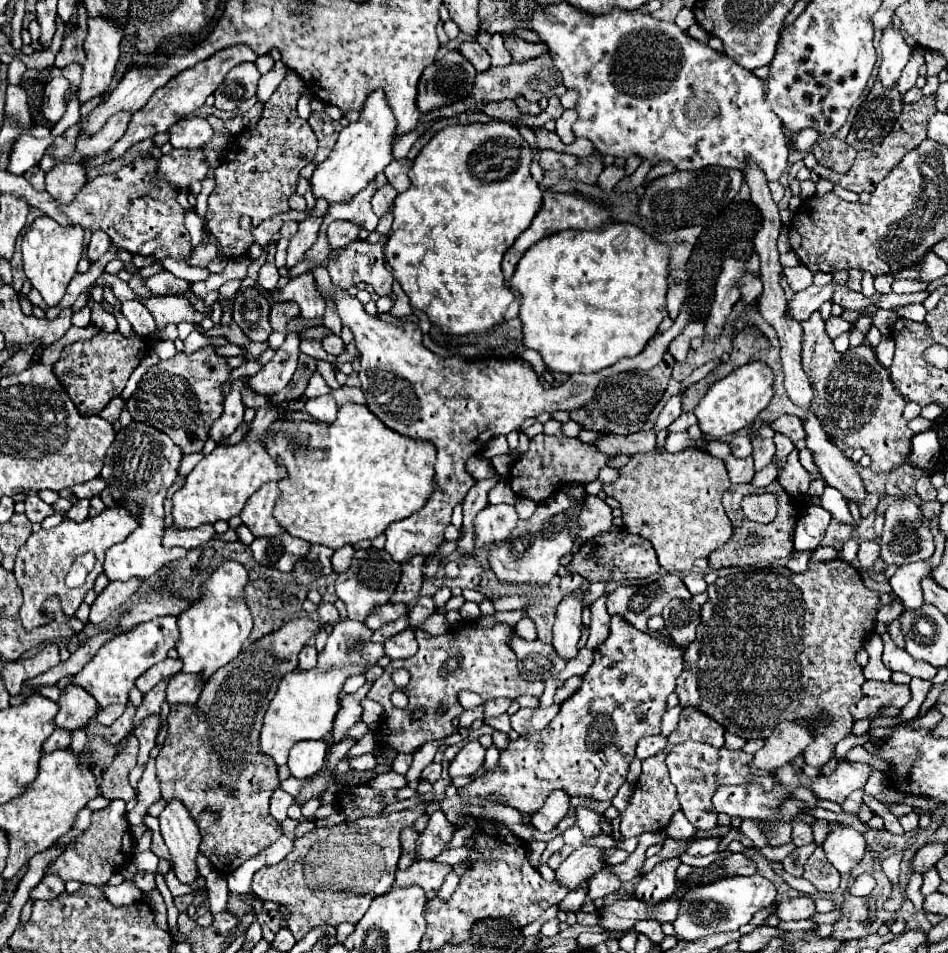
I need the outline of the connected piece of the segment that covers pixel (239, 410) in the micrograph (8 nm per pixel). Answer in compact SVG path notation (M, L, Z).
M244 376L232 382L230 394L226 396L226 404L224 404L224 414L210 428L210 438L216 444L226 440L238 428L238 424L242 422L242 416L244 416L244 410L246 410L246 406L242 404L242 396L240 396L242 384L244 384Z

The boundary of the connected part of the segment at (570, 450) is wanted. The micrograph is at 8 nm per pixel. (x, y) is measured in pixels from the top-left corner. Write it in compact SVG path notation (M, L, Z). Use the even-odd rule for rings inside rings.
M538 434L530 442L530 450L522 454L512 470L510 470L510 486L516 492L518 498L530 498L534 502L542 502L548 496L552 496L558 488L570 486L574 482L588 484L598 478L598 472L608 466L608 462L614 456L606 456L598 446L584 444L578 438L568 438L564 434L560 436L546 436Z

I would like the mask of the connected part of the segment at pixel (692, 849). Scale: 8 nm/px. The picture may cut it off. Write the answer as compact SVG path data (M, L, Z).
M710 836L710 838L700 838L700 840L694 840L690 846L688 846L688 854L692 854L692 856L708 856L708 854L712 854L712 852L716 852L718 850L718 846L720 846L720 838L714 838L714 836Z

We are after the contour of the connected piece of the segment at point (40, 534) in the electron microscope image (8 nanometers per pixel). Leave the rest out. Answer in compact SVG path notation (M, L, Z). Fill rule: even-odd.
M106 508L100 516L96 518L86 518L84 522L76 524L74 520L62 520L58 526L50 528L50 530L38 530L34 532L26 544L20 548L18 556L16 556L16 568L14 568L14 576L18 586L24 592L24 604L20 608L20 620L22 626L28 630L34 630L40 626L45 626L53 620L53 616L45 614L42 611L42 604L52 598L58 596L60 604L62 604L62 612L64 614L74 614L78 610L78 606L82 604L86 592L90 588L94 588L94 580L98 578L98 574L102 572L102 562L104 562L104 554L112 544L124 542L126 536L138 526L138 520L126 510L126 508ZM92 552L96 556L96 566L94 570L88 574L86 584L80 588L64 588L64 578L70 570L70 564L76 560L76 556Z

